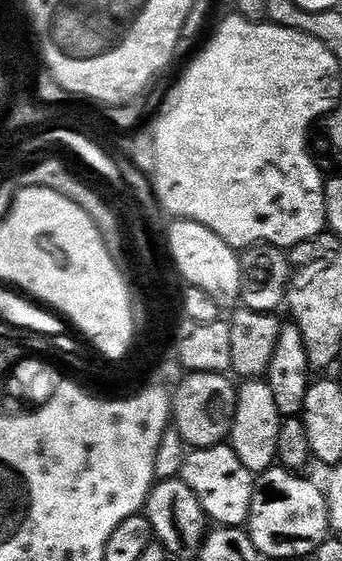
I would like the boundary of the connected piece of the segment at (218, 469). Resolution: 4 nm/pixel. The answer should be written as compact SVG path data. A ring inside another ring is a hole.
M220 443L217 446L199 447L189 451L184 459L184 465L180 473L181 479L187 483L197 494L207 517L223 527L245 527L248 522L250 508L253 504L253 492L255 490L255 475L250 472L239 460L232 445Z

